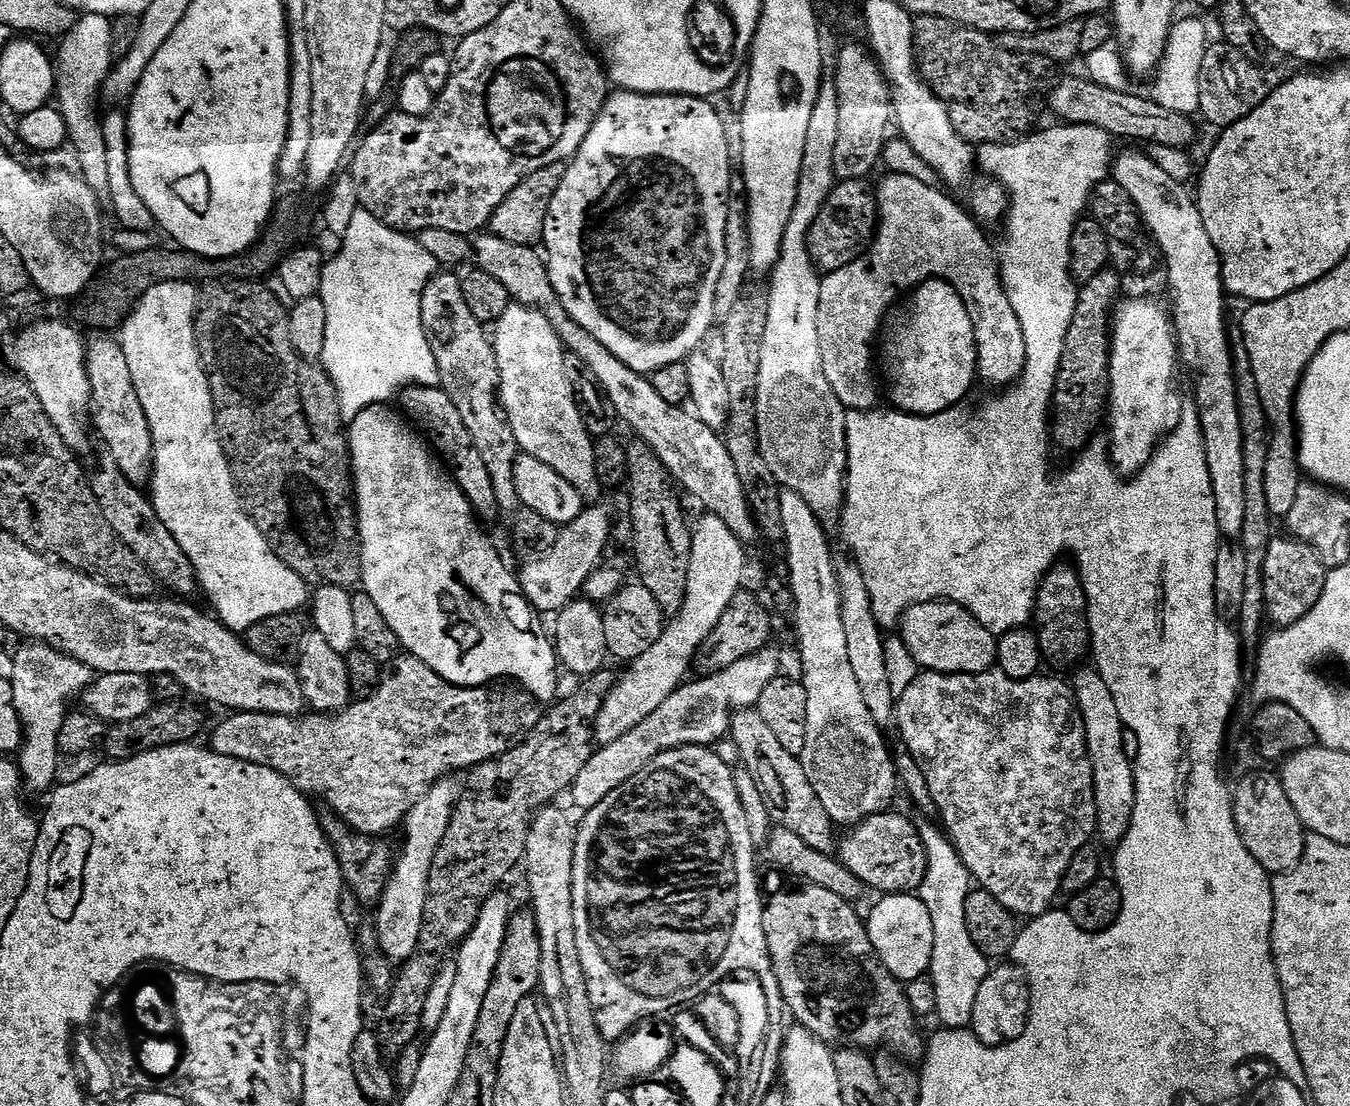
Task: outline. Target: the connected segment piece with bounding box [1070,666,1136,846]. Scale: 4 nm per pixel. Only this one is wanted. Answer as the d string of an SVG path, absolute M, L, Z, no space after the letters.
M1081 667L1075 673L1077 676L1070 680L1070 684L1074 689L1076 707L1080 709L1084 719L1086 746L1094 774L1096 832L1109 846L1115 846L1124 839L1128 827L1132 825L1134 794L1136 793L1136 779L1132 769L1134 760L1130 753L1122 750L1122 734L1126 729L1123 722L1120 721L1118 706L1114 702L1114 694L1110 694L1106 682L1102 682L1095 667L1083 668Z

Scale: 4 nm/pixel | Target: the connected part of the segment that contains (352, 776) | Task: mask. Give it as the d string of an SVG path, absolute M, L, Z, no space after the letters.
M401 654L383 669L380 685L375 694L365 700L349 703L348 707L342 712L304 714L299 718L274 716L265 712L232 712L225 715L228 717L213 730L210 747L212 751L222 754L226 758L238 758L242 762L254 762L258 766L266 766L270 770L282 774L305 796L315 798L317 801L320 799L328 807L327 811L343 821L351 831L369 838L380 838L385 835L383 832L388 832L391 828L399 829L403 825L408 811L422 798L426 798L426 794L438 781L451 777L453 774L460 774L456 772L467 773L469 770L477 768L482 762L506 754L508 748L520 744L530 734L530 730L534 730L534 726L538 726L542 708L529 692L525 692L516 686L509 687L512 688L509 692L499 692L496 688L499 687L459 688L456 684L446 682L434 670L430 670L430 666L426 666L426 662L422 662L418 657Z

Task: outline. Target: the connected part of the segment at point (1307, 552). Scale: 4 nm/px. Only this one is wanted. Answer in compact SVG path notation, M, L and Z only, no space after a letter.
M1273 538L1270 546L1266 550L1266 562L1264 563L1264 610L1269 621L1276 623L1277 629L1289 628L1294 622L1302 622L1310 610L1322 598L1322 590L1328 581L1329 569L1324 567L1320 560L1320 555L1308 544L1303 544L1301 540L1291 538Z

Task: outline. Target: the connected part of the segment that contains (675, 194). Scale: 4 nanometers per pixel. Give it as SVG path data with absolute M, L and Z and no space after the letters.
M613 91L602 106L590 134L586 134L582 146L568 164L562 186L558 186L558 194L554 194L554 202L550 202L542 248L556 297L571 320L578 322L578 326L590 333L607 352L635 372L651 374L671 364L687 361L689 354L707 341L704 339L708 331L716 324L714 298L726 257L726 214L730 207L728 195L732 192L734 148L728 145L724 120L712 104L715 103L711 99L698 96L644 96L640 92Z

